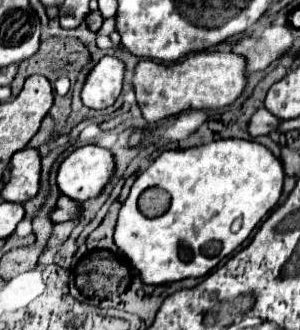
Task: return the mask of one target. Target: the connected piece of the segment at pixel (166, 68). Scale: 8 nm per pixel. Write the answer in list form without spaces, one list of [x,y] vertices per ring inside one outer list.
[[[197,52],[171,64],[141,60],[135,68],[133,86],[137,104],[147,122],[159,122],[183,110],[225,108],[233,104],[247,86],[247,60],[239,58],[235,52]]]

